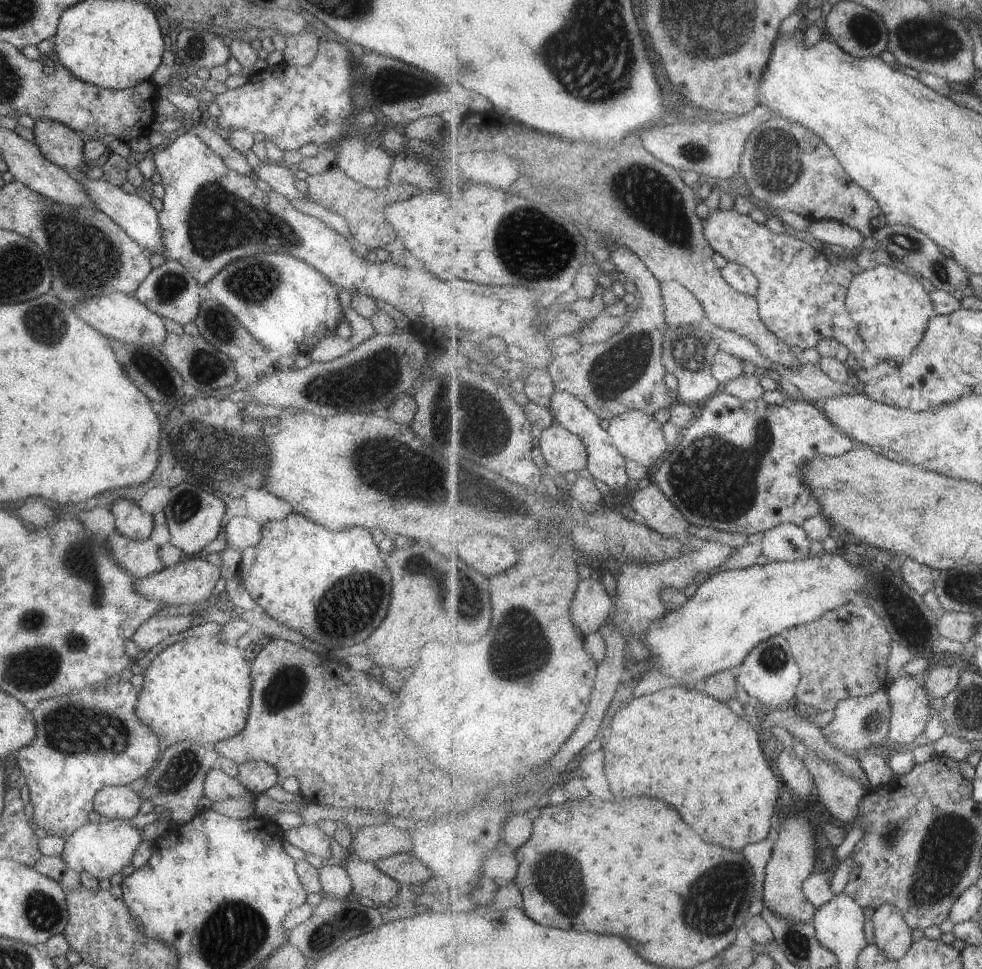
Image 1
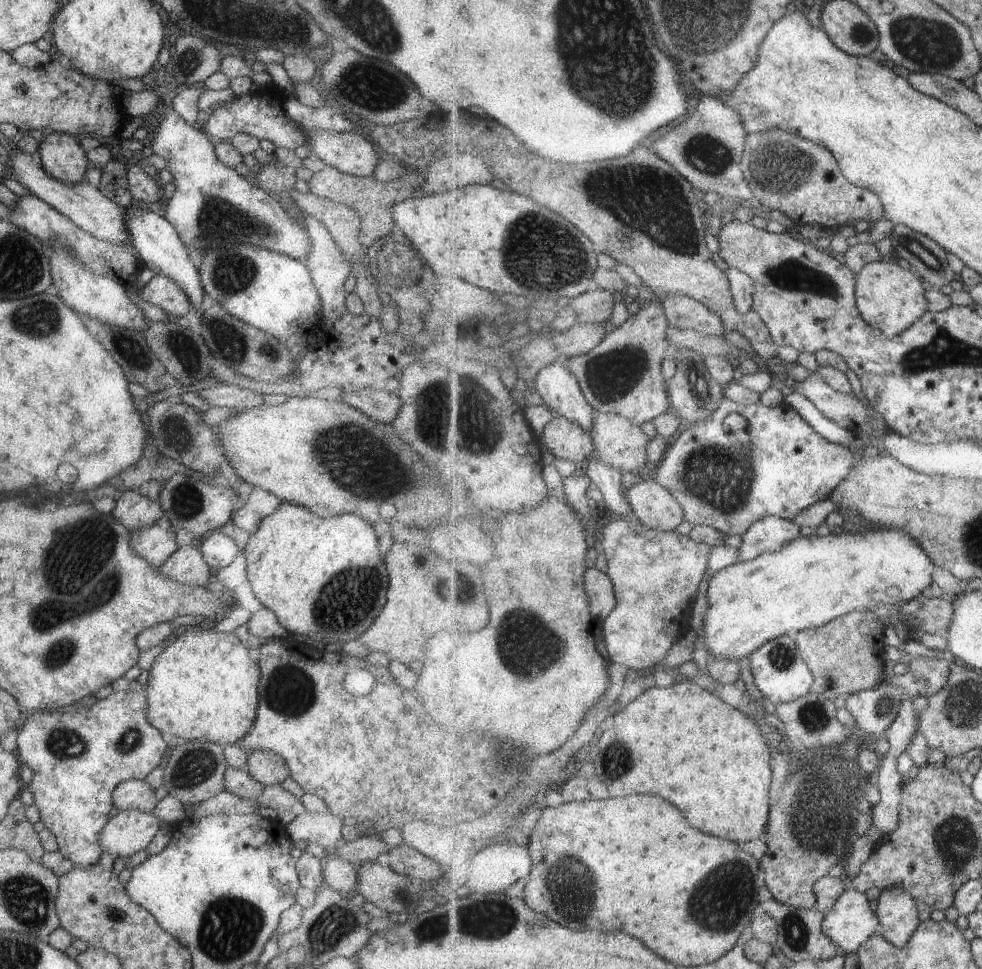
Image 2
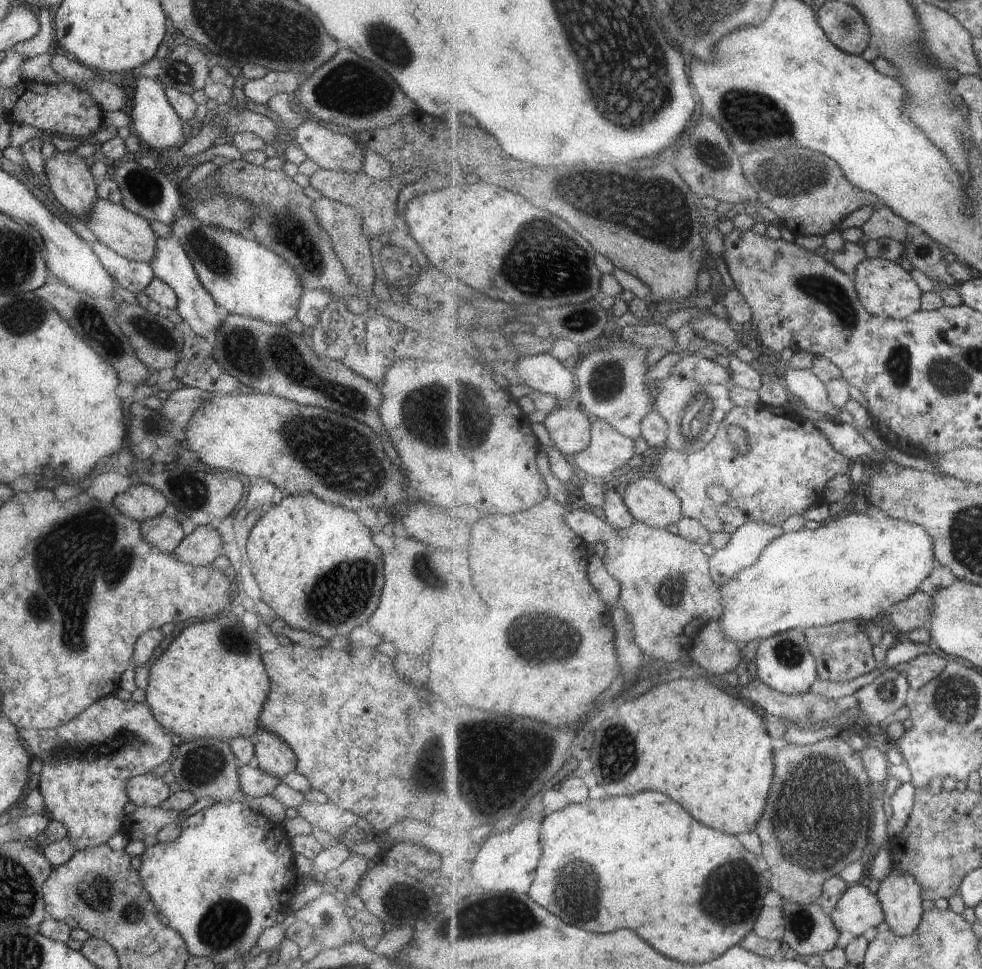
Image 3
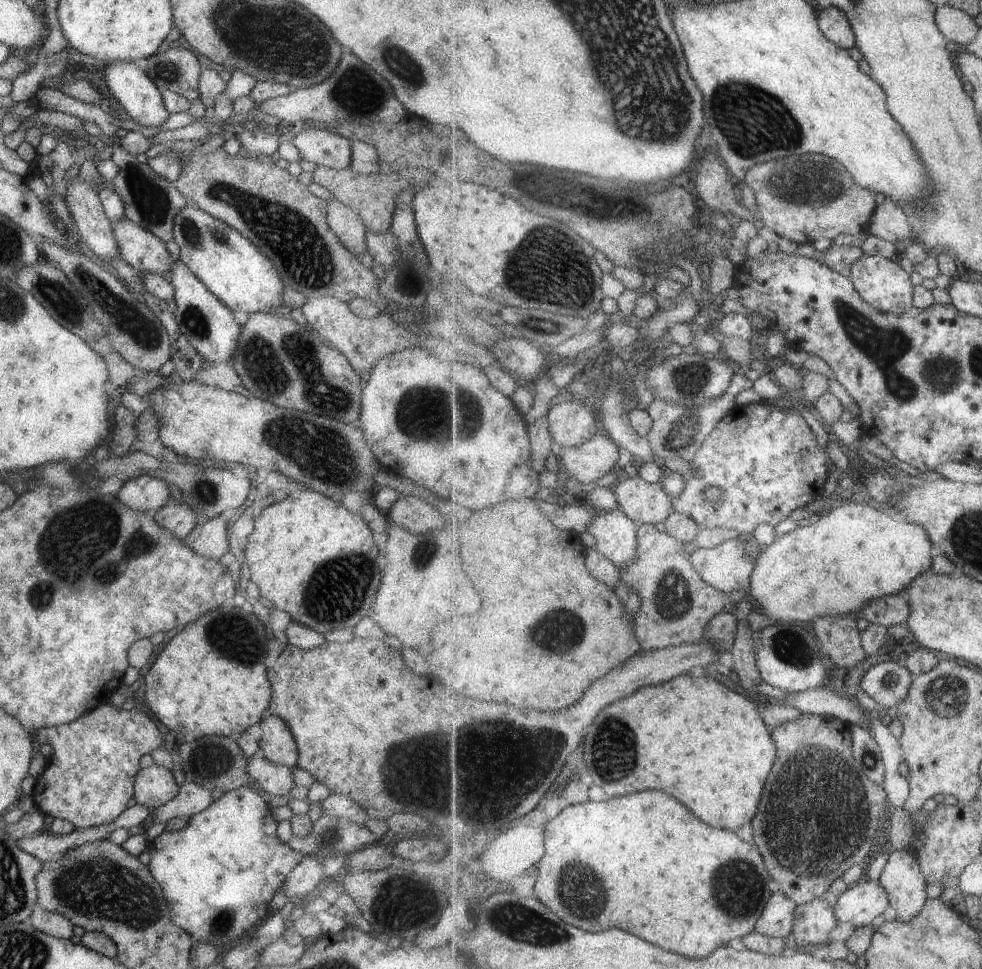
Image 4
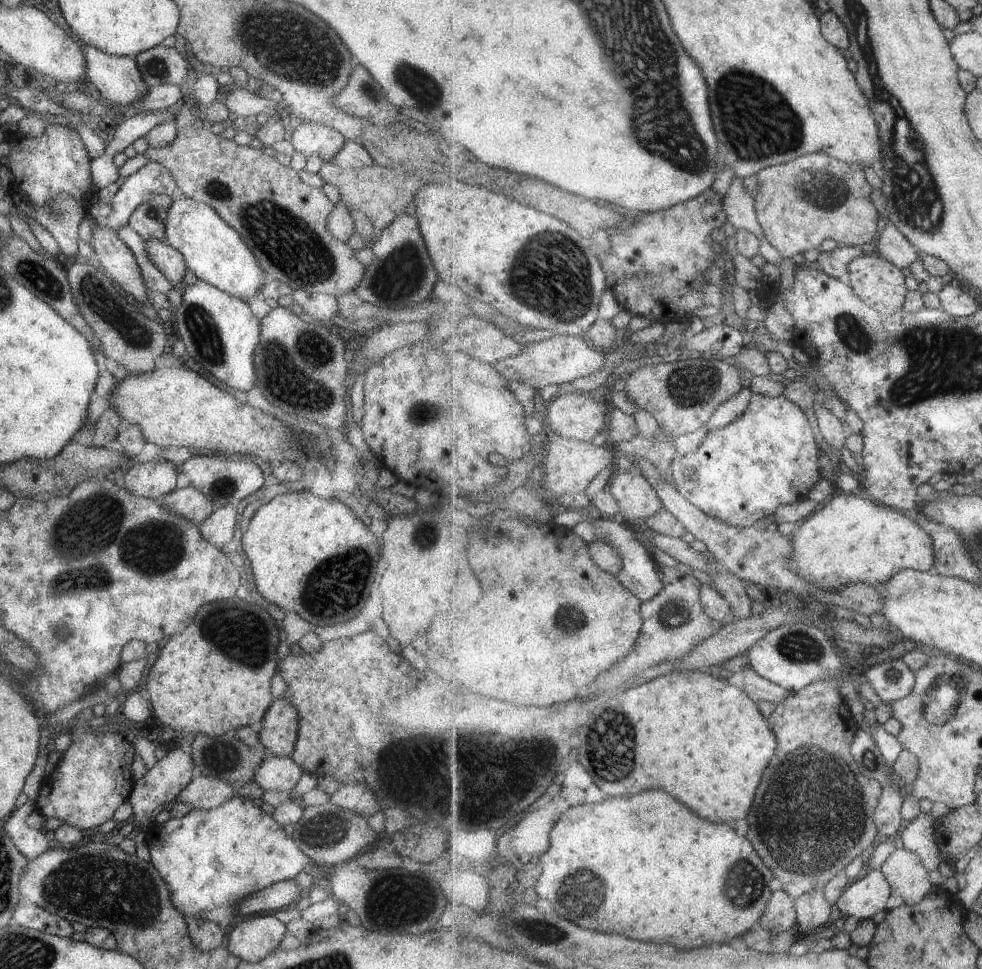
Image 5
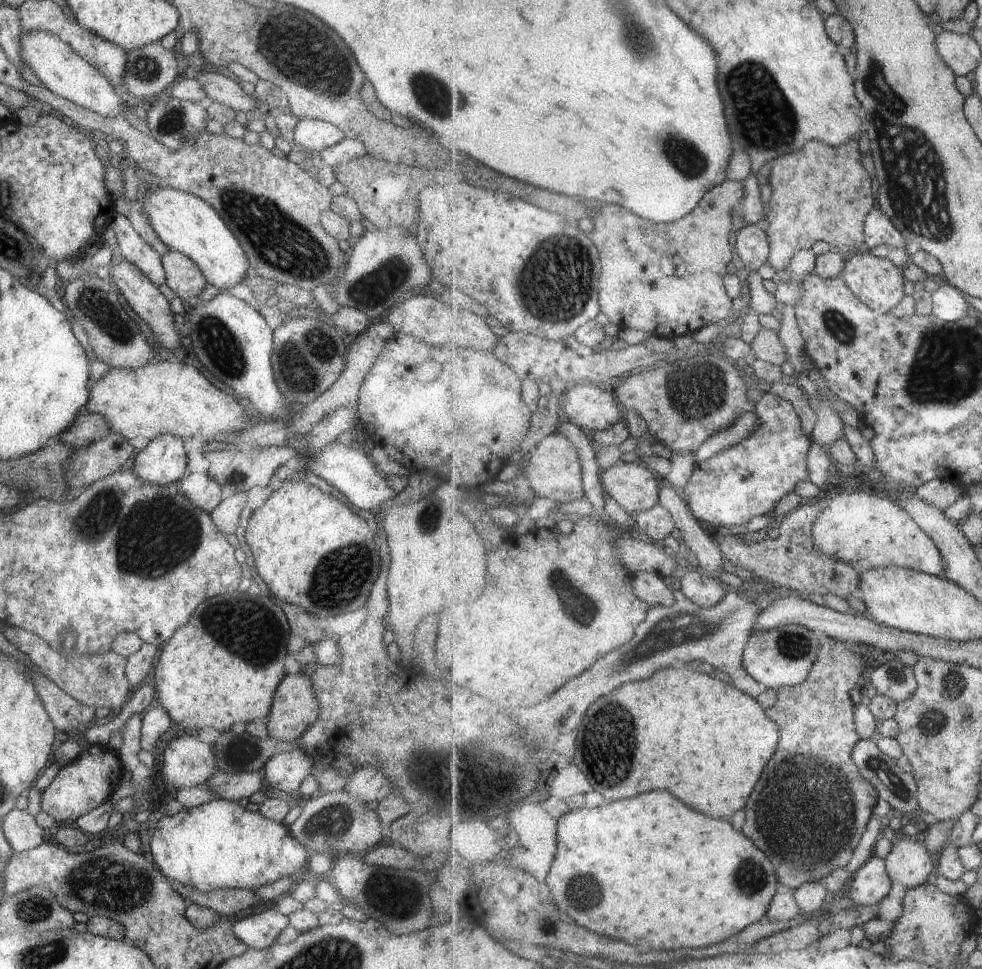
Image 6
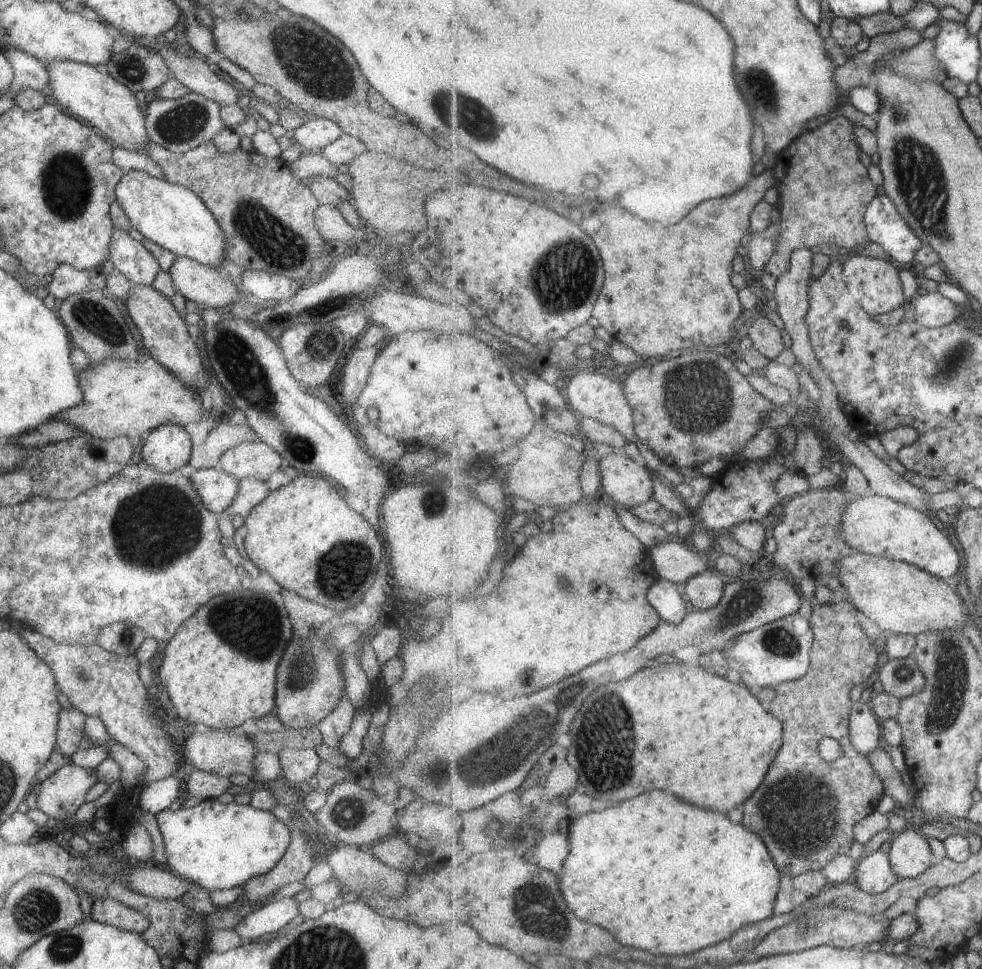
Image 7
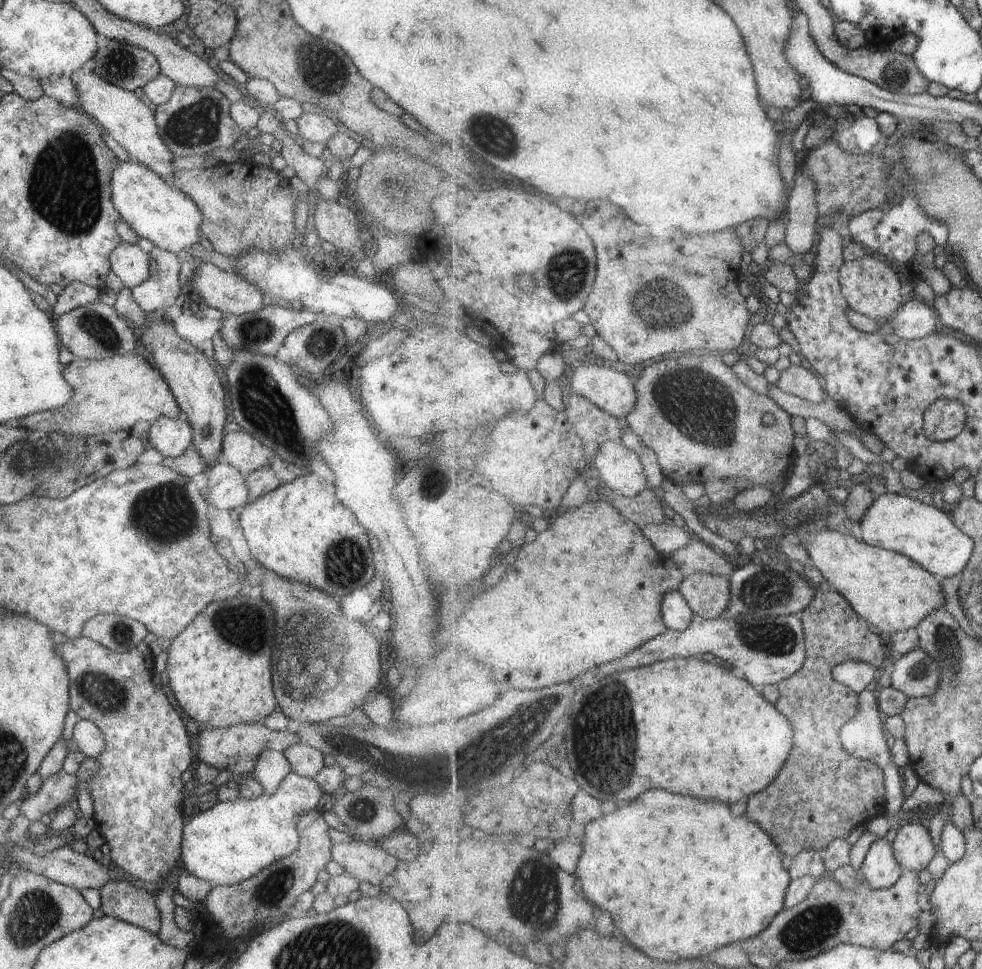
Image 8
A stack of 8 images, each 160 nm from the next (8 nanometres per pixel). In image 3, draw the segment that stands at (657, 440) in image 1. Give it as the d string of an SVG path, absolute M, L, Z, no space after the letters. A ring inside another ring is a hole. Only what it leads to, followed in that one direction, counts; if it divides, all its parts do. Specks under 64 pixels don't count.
M592 418L589 448L571 458L575 468L583 469L593 480L607 478L615 470L629 465L635 456L635 442L606 420Z

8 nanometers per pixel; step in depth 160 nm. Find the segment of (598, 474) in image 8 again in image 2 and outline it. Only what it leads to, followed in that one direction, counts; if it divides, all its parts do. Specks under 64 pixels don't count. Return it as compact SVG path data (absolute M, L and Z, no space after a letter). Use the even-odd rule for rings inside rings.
M643 479L630 486L627 498L638 520L647 528L673 531L686 519L679 501L656 479Z

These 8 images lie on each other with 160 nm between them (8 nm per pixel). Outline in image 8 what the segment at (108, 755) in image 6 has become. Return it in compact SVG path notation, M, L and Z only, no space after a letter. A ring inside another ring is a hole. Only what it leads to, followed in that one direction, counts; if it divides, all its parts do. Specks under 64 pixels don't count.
M62 770L42 780L40 788L32 795L24 795L19 805L18 814L23 814L30 821L39 821L42 814L51 815L57 809L74 799L76 790L75 775Z

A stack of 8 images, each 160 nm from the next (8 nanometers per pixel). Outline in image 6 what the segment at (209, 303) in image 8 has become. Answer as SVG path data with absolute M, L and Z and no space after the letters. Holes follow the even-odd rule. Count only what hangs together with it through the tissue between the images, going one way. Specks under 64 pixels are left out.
M171 249L160 256L160 261L164 270L164 283L184 303L195 301L207 283L196 264Z

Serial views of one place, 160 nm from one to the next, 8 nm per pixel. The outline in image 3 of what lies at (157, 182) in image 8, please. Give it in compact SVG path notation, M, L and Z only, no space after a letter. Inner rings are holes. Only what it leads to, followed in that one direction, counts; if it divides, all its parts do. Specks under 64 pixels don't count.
M187 214L176 216L171 228L187 258L191 259L199 282L225 314L259 319L280 327L295 317L304 288L294 268L284 258L248 235L201 224Z

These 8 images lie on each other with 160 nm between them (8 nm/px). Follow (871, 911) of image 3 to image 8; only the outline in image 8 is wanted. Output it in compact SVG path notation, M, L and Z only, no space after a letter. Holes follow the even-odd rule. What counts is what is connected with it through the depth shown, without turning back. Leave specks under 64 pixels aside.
M877 838L868 850L859 869L861 878L870 884L872 889L885 890L895 886L904 870L894 855L892 843Z

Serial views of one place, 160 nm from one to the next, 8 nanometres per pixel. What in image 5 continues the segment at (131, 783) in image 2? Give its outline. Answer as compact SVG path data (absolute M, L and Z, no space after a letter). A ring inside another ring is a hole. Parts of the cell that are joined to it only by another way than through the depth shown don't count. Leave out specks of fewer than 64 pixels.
M183 748L171 750L161 759L157 759L153 766L146 770L140 778L133 781L132 789L126 800L132 808L131 820L136 820L143 832L146 832L154 824L153 821L147 821L147 819L156 810L155 808L157 806L168 807L195 774L191 754L183 751L186 750Z

